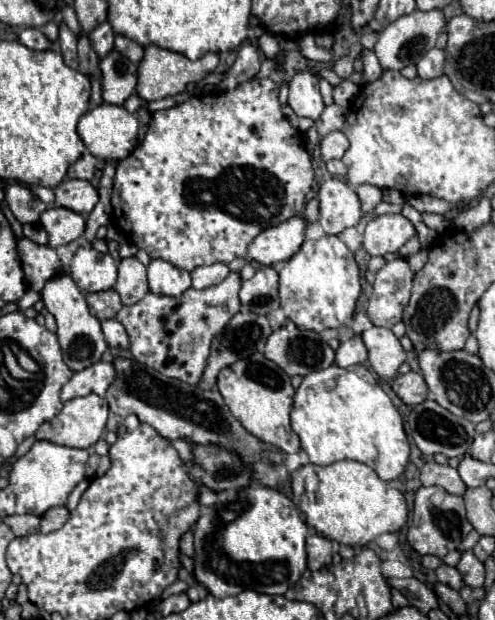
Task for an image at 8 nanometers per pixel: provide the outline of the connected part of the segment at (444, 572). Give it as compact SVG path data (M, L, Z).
M441 563L437 569L435 569L435 575L437 575L437 581L439 583L445 583L449 587L453 587L455 591L459 591L463 587L463 577L461 573L455 569L455 567L449 567L445 563Z

